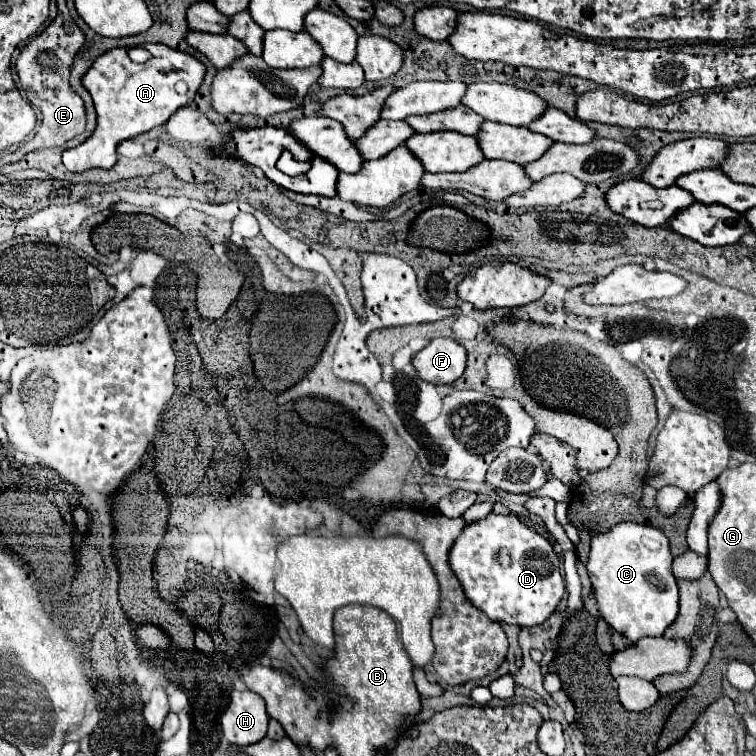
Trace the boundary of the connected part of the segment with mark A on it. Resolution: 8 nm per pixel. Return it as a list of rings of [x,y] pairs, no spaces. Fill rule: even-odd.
[[[148,43],[144,49],[150,51],[152,57],[142,65],[134,63],[124,47],[110,49],[102,53],[82,77],[82,85],[88,89],[94,101],[98,123],[94,133],[82,145],[64,151],[62,163],[68,171],[82,173],[96,167],[112,169],[116,163],[116,147],[122,141],[164,125],[176,109],[194,99],[206,67],[196,57],[160,43]]]

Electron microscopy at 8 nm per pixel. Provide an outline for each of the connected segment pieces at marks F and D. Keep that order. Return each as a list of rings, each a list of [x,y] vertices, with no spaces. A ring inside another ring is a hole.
[[[432,339],[414,355],[412,365],[428,383],[454,383],[466,369],[466,349],[454,339]]]
[[[488,513],[484,519],[470,523],[458,535],[450,549],[450,569],[458,577],[468,601],[484,611],[492,621],[510,623],[518,627],[536,627],[542,625],[560,603],[566,592],[565,581],[560,575],[560,559],[554,553],[554,547],[542,537],[536,529],[524,525],[516,515],[496,515]]]

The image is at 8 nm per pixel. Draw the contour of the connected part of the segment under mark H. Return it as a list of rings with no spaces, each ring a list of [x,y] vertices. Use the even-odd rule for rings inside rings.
[[[232,691],[230,703],[220,717],[224,737],[234,745],[252,745],[266,735],[268,715],[264,699],[252,691]]]

